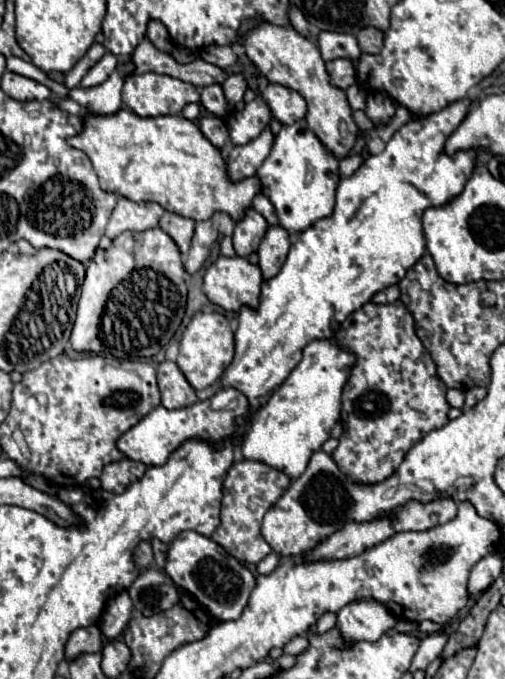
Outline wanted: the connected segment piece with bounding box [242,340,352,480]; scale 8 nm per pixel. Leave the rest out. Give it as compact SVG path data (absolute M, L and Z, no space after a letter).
M332 340L306 344L300 364L270 396L266 406L256 410L242 440L242 456L284 470L292 480L298 478L306 470L310 456L330 438L330 430L340 418L340 394L348 380L348 366L352 366L352 354L340 354Z

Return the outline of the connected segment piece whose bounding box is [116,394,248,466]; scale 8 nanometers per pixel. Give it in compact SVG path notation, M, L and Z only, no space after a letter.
M242 394L238 398L236 410L230 410L230 408L206 410L206 402L196 402L192 406L178 408L178 410L166 410L164 406L158 406L150 414L146 414L136 426L132 426L128 432L124 432L118 438L116 446L126 458L130 458L134 462L142 462L146 466L160 466L160 462L164 462L164 458L168 458L168 454L172 450L176 450L176 446L180 446L180 442L184 442L188 438L204 438L208 442L220 442L222 438L232 436L236 432L234 418L244 416L246 410L248 410L248 402Z

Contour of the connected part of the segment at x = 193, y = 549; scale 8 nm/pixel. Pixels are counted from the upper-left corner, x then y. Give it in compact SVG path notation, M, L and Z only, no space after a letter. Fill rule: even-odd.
M180 532L178 538L170 544L166 572L176 582L176 586L194 594L216 620L240 618L244 606L248 604L250 590L254 586L254 574L246 566L242 566L212 538L206 538L196 532ZM216 588L218 588L218 600L216 600Z

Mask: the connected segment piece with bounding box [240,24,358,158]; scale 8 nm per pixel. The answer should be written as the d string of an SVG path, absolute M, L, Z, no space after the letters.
M260 24L256 30L250 30L240 44L246 48L248 58L268 78L268 82L296 90L306 100L308 110L304 120L308 122L310 130L314 130L314 134L336 158L346 158L356 142L358 128L350 116L352 110L346 94L328 82L328 72L324 70L324 60L320 58L318 46L312 40L302 38L292 26L280 28L272 24Z

